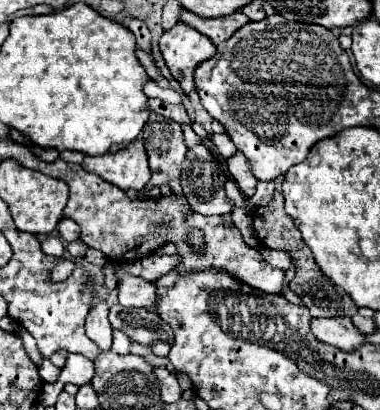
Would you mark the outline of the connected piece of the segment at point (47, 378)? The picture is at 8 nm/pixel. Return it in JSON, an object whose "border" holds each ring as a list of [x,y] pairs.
{"border":[[[43,358],[43,364],[39,368],[39,376],[43,382],[55,382],[59,376],[59,368],[55,364],[51,364],[47,358]]]}

